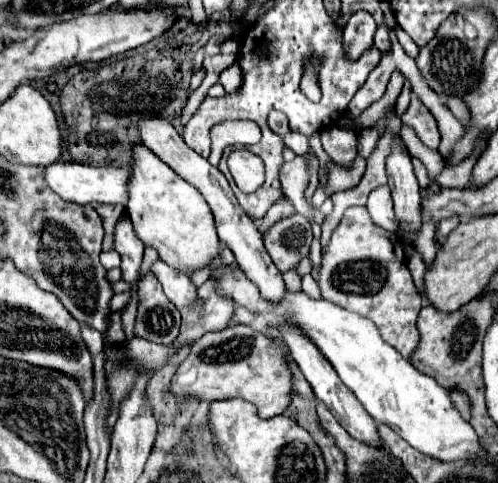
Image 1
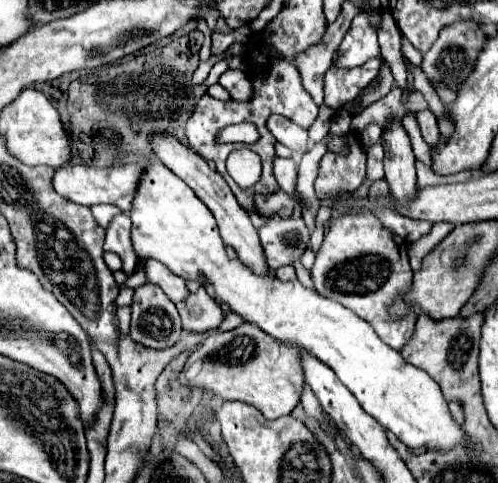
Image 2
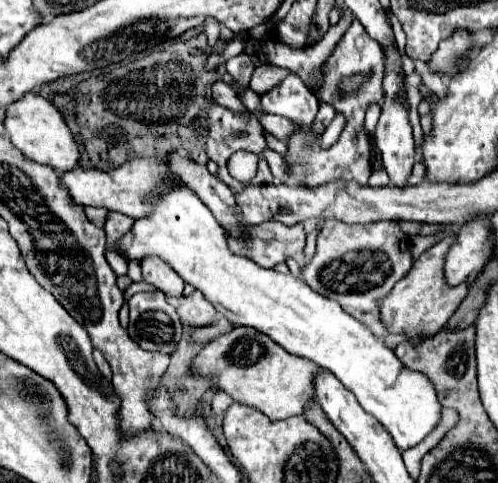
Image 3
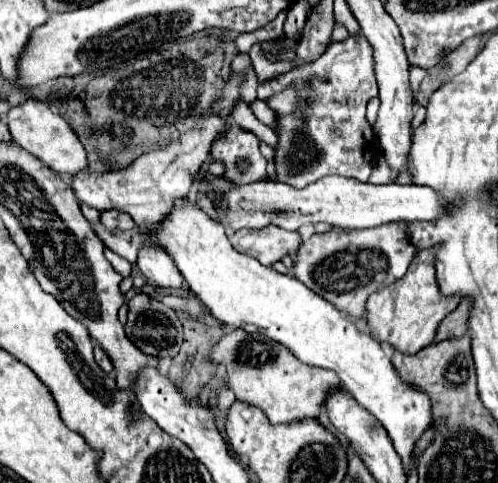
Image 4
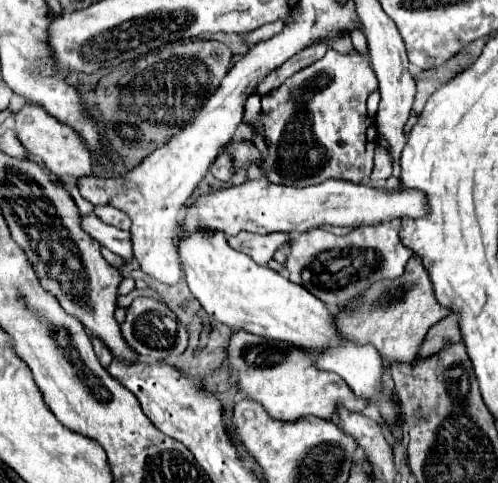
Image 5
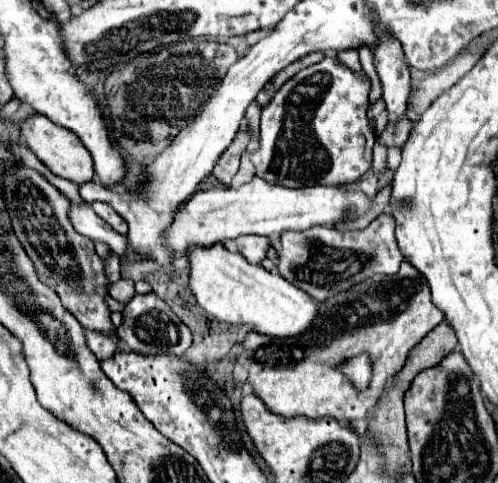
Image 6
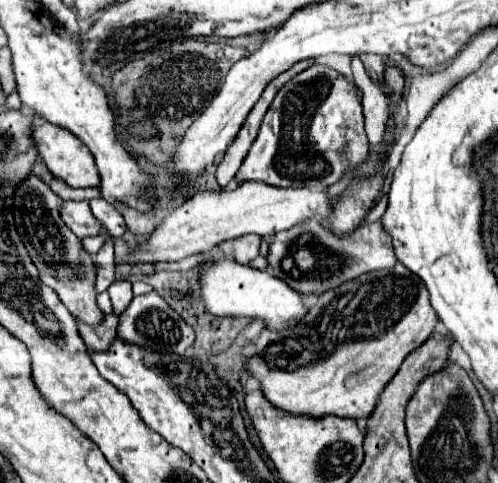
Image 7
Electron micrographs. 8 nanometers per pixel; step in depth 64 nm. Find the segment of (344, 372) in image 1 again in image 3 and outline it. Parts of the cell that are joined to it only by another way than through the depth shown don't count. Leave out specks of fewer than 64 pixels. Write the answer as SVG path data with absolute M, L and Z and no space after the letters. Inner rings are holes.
M176 188L162 196L156 204L156 210L150 218L136 220L128 234L124 234L124 240L116 244L116 250L126 256L128 260L142 260L144 256L160 256L164 262L168 262L186 284L194 286L202 292L202 296L234 326L248 326L256 328L256 332L262 332L270 336L274 342L278 342L282 348L286 348L290 354L306 358L316 362L318 366L330 370L360 402L360 406L372 414L394 438L400 452L416 446L424 440L426 434L434 430L434 426L440 420L440 402L436 398L436 390L432 382L414 370L408 370L400 364L400 360L394 356L392 350L388 350L384 344L380 344L370 328L344 312L340 304L334 300L328 300L320 294L316 294L302 278L296 278L292 274L280 274L276 270L260 268L256 262L252 262L246 256L236 256L230 252L226 242L226 230L218 224L218 220L212 216L212 212L186 188Z

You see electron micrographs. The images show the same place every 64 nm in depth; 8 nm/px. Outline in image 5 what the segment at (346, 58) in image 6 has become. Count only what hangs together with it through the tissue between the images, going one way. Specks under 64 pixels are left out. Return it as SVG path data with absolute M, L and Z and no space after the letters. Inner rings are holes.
M348 34L342 36L342 38L338 38L338 40L334 40L334 42L331 43L331 46L341 54L350 54L350 52L354 52L354 47Z

